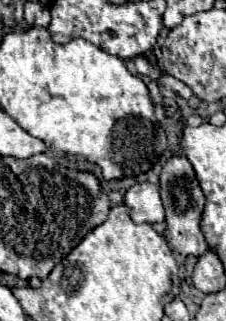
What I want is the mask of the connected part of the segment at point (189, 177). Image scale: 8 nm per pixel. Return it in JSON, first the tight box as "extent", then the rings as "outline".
{"extent":[160,157,208,257],"outline":[[[170,157],[168,163],[162,169],[160,175],[160,195],[162,203],[166,209],[166,225],[168,225],[168,235],[170,235],[170,245],[184,257],[194,255],[200,257],[202,253],[208,251],[204,233],[200,229],[200,217],[204,209],[204,193],[198,185],[198,179],[194,175],[194,169],[186,157]]]}

